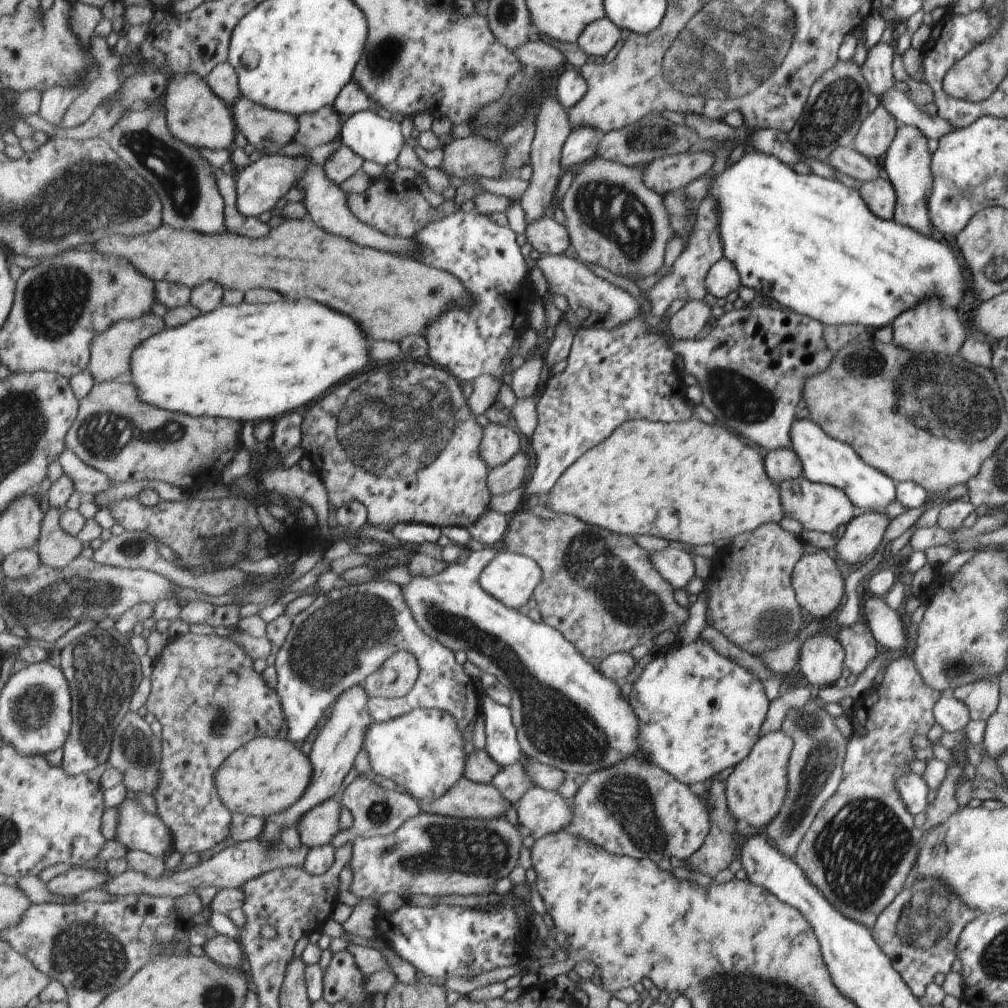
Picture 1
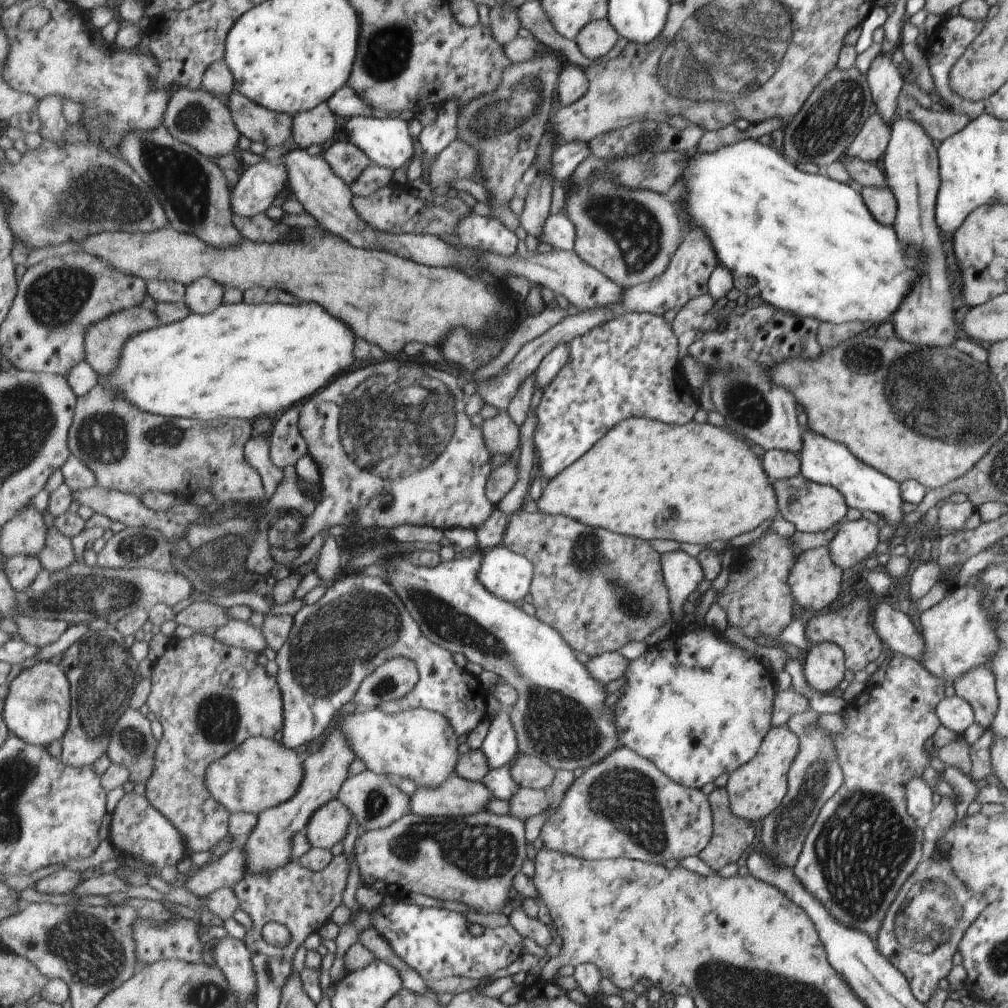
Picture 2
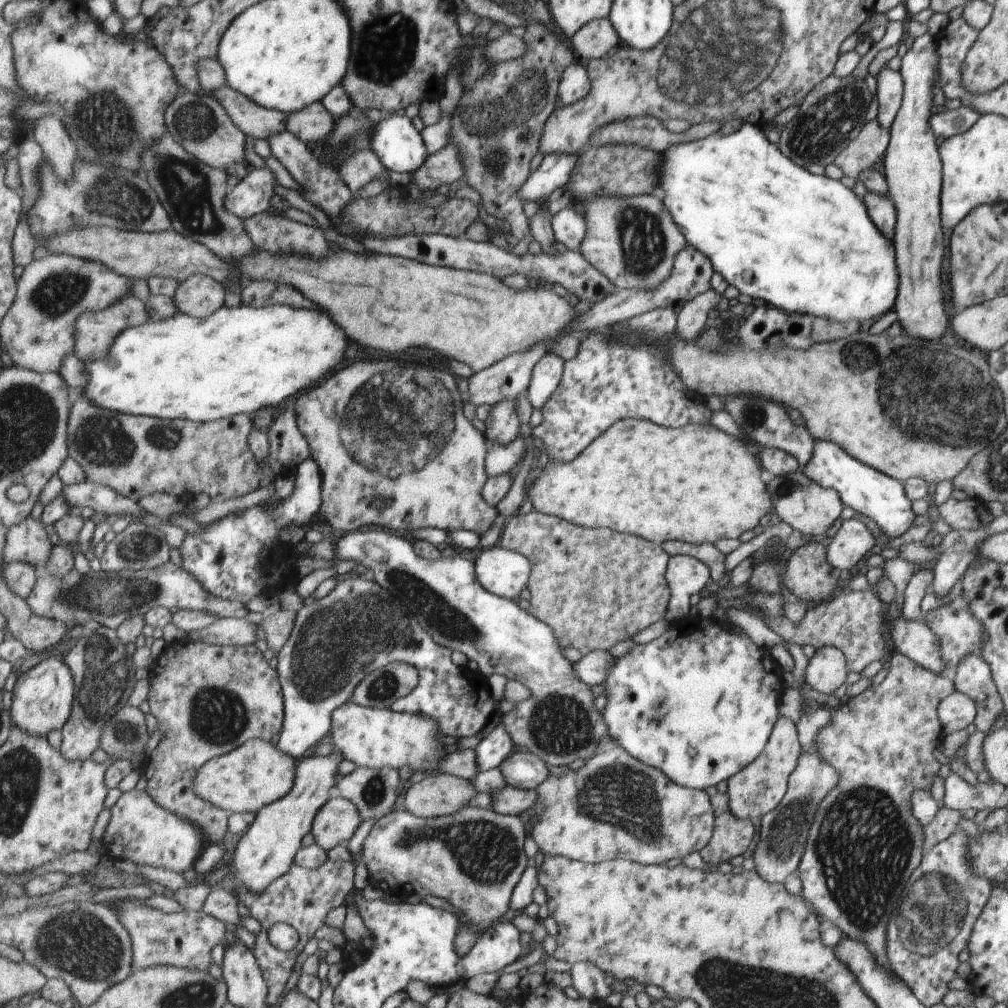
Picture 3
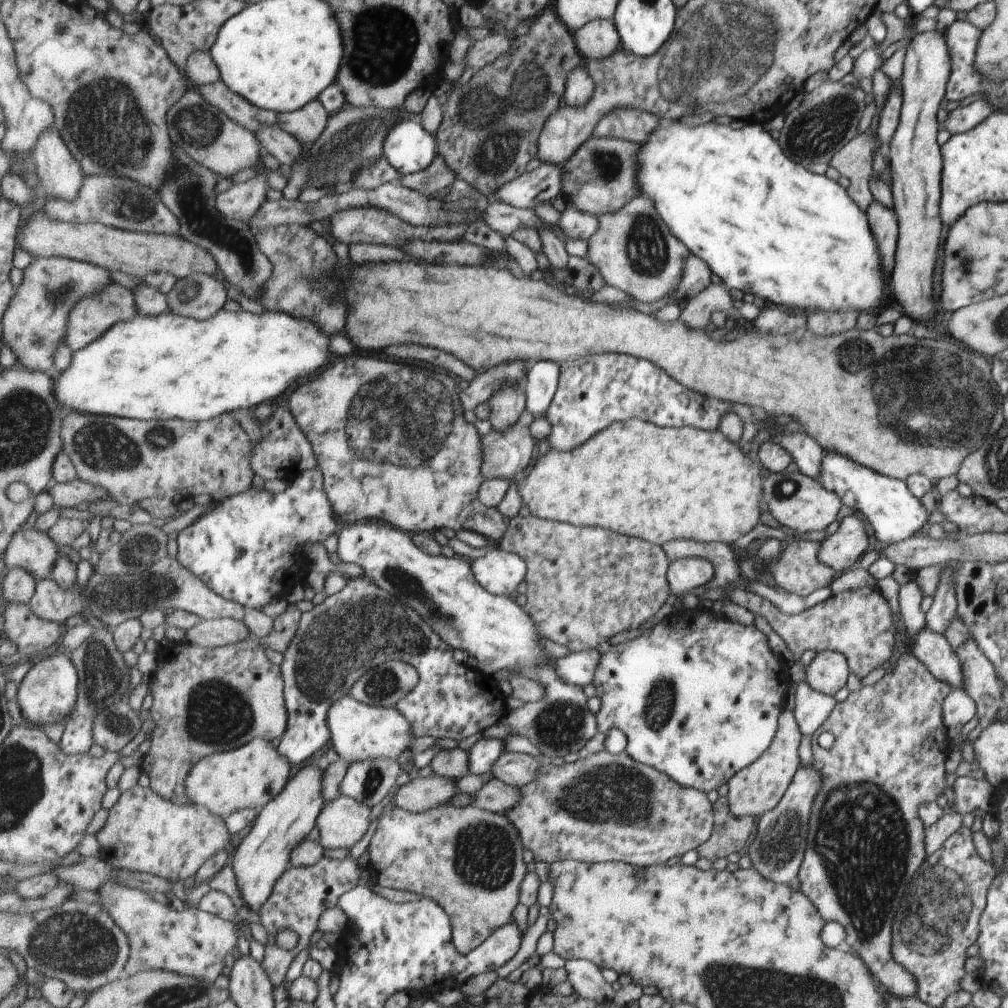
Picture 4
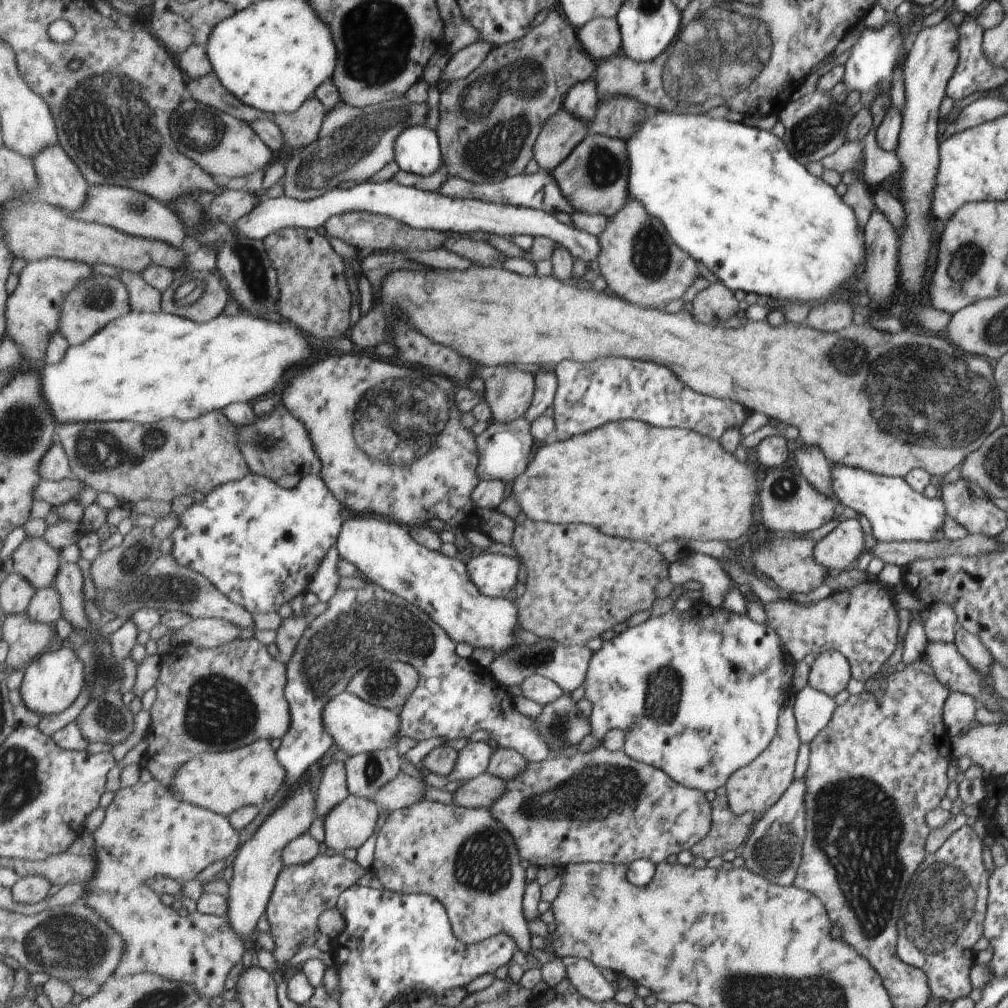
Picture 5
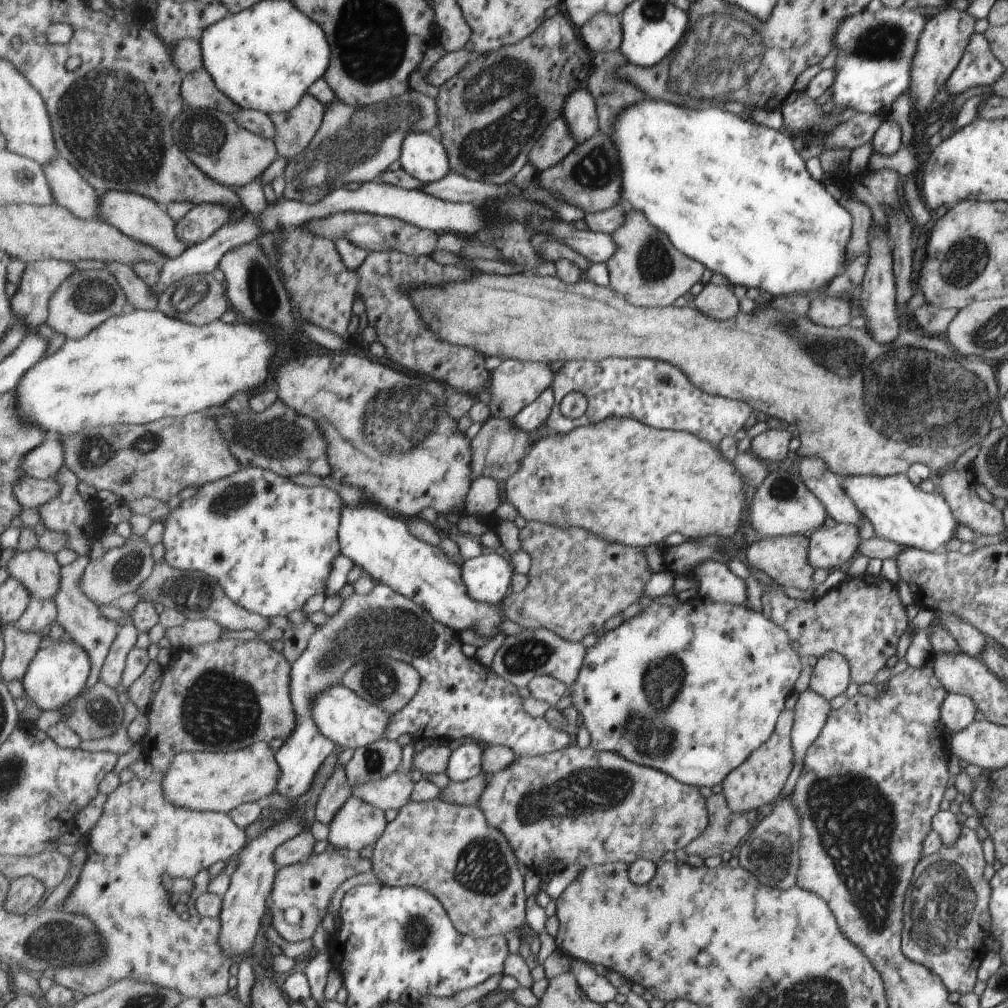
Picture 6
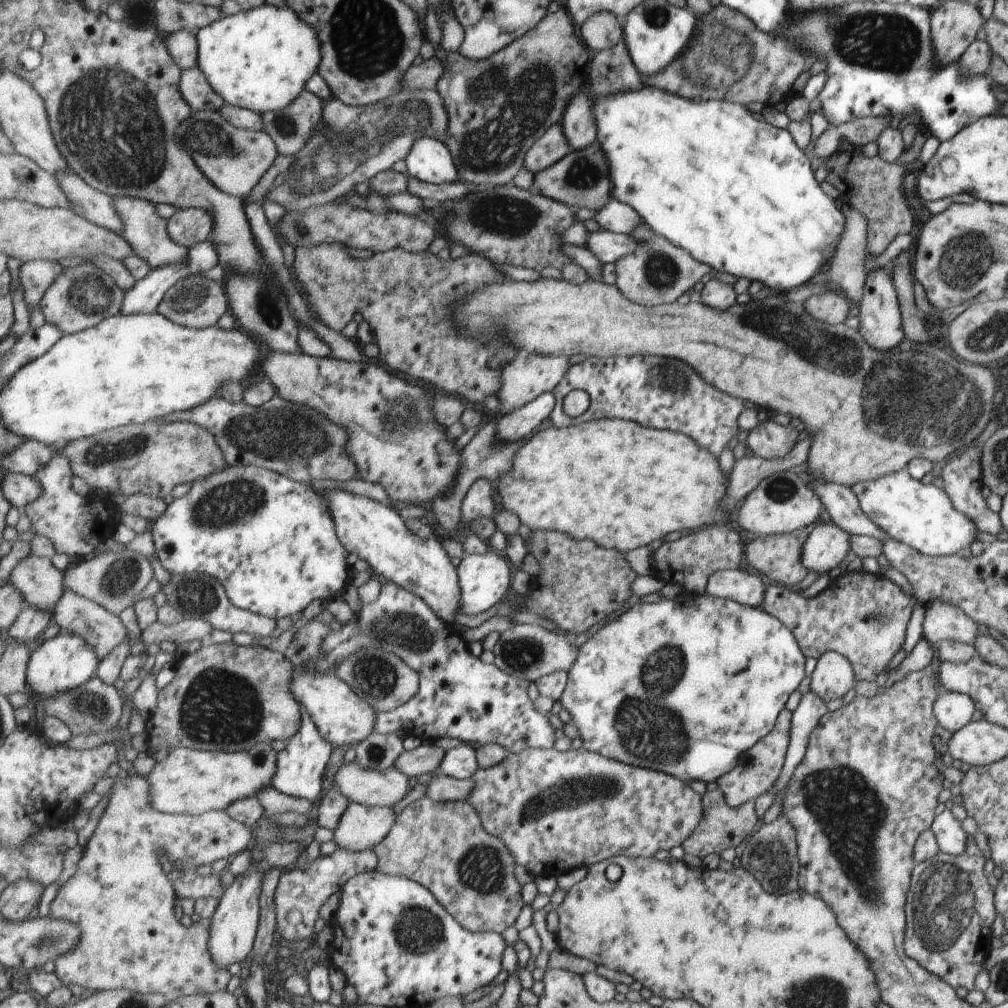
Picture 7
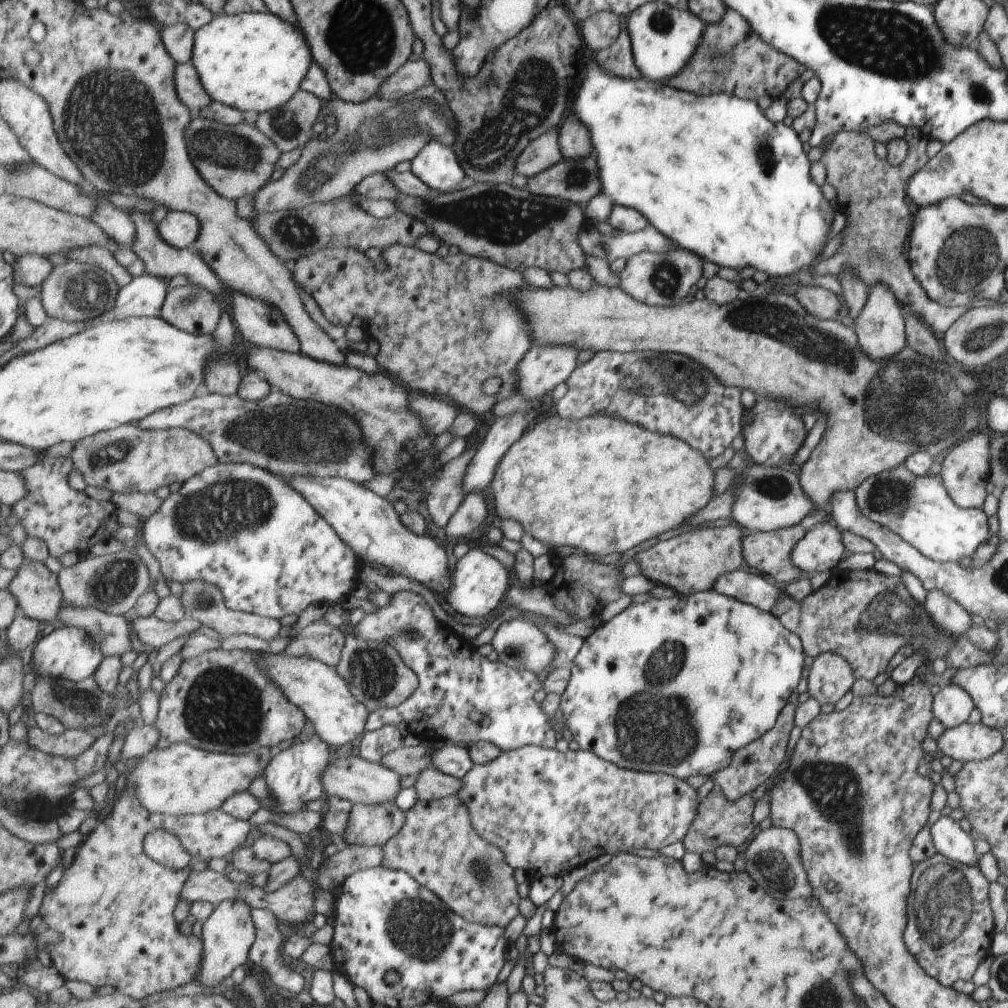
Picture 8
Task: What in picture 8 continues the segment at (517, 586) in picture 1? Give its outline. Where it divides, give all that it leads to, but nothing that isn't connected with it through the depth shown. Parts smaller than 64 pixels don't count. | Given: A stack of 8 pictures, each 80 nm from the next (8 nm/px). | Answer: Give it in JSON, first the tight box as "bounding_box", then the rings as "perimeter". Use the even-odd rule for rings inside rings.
{"bounding_box":[447,547,514,622],"perimeter":[[[473,547],[463,558],[457,560],[453,571],[454,584],[448,593],[447,602],[467,621],[477,622],[491,614],[503,601],[508,589],[514,584],[512,570],[505,568],[495,556],[485,554]]]}

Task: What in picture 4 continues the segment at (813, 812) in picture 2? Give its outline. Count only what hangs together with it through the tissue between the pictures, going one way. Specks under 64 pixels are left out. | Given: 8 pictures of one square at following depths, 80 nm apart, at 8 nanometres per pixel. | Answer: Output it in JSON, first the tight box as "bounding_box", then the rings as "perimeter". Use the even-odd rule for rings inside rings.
{"bounding_box":[747,764,822,885],"perimeter":[[[811,764],[799,767],[781,800],[759,817],[755,837],[748,844],[747,856],[762,877],[789,885],[797,874],[805,850],[810,808],[819,790],[822,774]]]}

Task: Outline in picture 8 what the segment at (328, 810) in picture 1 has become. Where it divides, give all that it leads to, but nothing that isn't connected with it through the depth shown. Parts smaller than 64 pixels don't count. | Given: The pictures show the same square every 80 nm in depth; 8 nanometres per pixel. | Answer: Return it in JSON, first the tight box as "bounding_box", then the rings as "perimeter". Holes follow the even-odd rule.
{"bounding_box":[344,802,406,846],"perimeter":[[[394,802],[355,805],[351,811],[344,842],[349,845],[384,846],[405,824],[406,814]]]}

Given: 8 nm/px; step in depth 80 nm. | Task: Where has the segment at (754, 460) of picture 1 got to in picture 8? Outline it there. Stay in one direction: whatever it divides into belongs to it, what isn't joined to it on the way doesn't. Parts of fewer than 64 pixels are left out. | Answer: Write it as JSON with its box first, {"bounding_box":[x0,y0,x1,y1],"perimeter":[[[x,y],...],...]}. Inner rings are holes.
{"bounding_box":[490,415,714,556],"perimeter":[[[545,415],[535,421],[535,424],[512,444],[506,455],[500,460],[496,476],[490,484],[490,492],[494,497],[495,512],[500,520],[515,519],[524,530],[533,538],[539,540],[547,548],[557,546],[569,546],[577,551],[581,550],[587,554],[607,556],[607,554],[623,554],[629,548],[637,546],[643,540],[655,538],[667,530],[673,530],[680,526],[683,521],[709,502],[714,494],[714,470],[711,470],[707,459],[698,450],[691,448],[683,440],[669,436],[668,434],[655,434],[639,428],[636,424],[629,424],[618,417],[607,415],[588,416],[585,419],[565,420],[555,415]]]}

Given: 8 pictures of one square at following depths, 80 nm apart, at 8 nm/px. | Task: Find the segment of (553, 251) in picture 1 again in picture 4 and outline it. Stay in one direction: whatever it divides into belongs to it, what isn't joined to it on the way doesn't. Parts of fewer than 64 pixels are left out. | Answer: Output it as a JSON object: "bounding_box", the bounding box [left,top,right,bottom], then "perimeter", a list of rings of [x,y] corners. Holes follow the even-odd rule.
{"bounding_box":[555,203,597,239],"perimeter":[[[568,203],[559,213],[555,226],[565,237],[587,239],[594,234],[597,225],[595,216],[584,213],[582,209],[575,208],[574,205]]]}

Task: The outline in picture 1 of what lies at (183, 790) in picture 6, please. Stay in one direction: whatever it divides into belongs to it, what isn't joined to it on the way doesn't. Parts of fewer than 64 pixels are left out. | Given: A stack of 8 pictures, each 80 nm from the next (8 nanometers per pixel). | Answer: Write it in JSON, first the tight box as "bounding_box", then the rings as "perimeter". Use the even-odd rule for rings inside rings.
{"bounding_box":[216,736,314,821],"perimeter":[[[262,736],[251,740],[251,744],[244,744],[238,748],[219,769],[216,774],[216,788],[222,801],[232,813],[245,813],[269,821],[273,815],[285,812],[288,808],[297,804],[310,788],[314,779],[314,764],[307,754],[295,746],[289,739],[271,738]]]}

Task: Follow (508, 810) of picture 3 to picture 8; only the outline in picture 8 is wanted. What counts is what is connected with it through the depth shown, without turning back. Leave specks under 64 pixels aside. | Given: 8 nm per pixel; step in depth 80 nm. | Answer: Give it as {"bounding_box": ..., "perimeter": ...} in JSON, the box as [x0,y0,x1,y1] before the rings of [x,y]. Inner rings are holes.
{"bounding_box":[416,767,464,802],"perimeter":[[[435,767],[424,770],[416,782],[417,798],[434,802],[455,796],[463,788],[464,780],[445,774]]]}

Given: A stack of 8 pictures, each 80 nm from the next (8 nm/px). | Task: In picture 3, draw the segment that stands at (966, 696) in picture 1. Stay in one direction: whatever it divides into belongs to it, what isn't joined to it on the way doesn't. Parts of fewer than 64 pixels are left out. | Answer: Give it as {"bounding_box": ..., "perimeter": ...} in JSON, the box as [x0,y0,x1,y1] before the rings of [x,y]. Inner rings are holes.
{"bounding_box":[950,655,1002,731],"perimeter":[[[969,655],[960,661],[950,678],[954,690],[973,701],[976,710],[973,723],[976,730],[988,731],[1002,712],[1002,702],[987,663],[979,655]]]}

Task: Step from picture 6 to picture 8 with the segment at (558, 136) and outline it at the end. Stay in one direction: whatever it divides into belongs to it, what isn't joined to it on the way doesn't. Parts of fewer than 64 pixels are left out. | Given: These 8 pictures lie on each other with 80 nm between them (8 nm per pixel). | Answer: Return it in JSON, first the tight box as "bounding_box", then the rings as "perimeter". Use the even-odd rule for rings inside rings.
{"bounding_box":[515,129,562,179],"perimeter":[[[551,129],[539,135],[537,139],[533,139],[523,150],[515,163],[515,172],[528,179],[558,163],[562,158],[561,146],[558,144],[558,131]]]}

